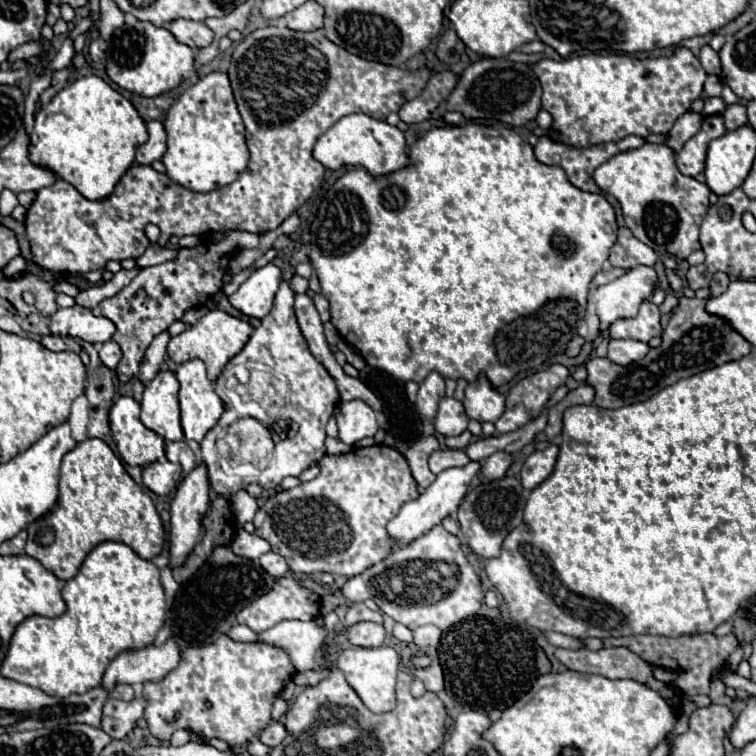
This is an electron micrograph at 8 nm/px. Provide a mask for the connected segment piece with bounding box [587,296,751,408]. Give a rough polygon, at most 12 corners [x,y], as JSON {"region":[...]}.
{"region":[[679,298],[647,366],[587,360],[595,404],[643,402],[681,378],[743,358],[747,340]]}

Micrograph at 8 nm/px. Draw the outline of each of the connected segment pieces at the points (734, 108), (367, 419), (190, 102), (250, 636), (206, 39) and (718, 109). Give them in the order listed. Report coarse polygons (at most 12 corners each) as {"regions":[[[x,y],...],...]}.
{"regions":[[[729,104],[723,112],[725,128],[747,124],[745,106]],[[363,400],[343,402],[339,438],[349,446],[379,430]],[[227,74],[179,96],[163,124],[167,176],[193,192],[247,168]],[[235,624],[227,634],[239,642],[257,642],[249,626]],[[177,18],[167,30],[191,48],[209,46],[205,22]],[[721,96],[705,98],[703,112],[721,114],[725,108]]]}

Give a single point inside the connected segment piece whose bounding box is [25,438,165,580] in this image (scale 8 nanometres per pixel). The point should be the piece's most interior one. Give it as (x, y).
(98, 500)

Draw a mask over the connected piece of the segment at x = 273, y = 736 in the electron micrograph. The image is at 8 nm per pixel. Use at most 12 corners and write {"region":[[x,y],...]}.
{"region":[[271,722],[259,740],[275,748],[287,736],[283,722]]}

